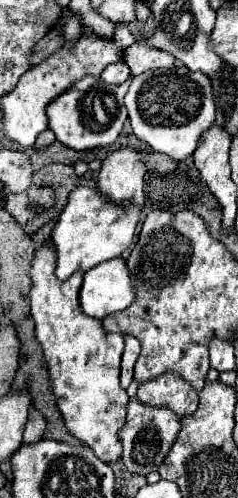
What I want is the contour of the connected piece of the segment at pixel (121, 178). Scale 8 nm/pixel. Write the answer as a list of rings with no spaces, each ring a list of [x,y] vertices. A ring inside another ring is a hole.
[[[120,147],[102,161],[98,189],[112,201],[142,203],[146,165],[140,151]]]

